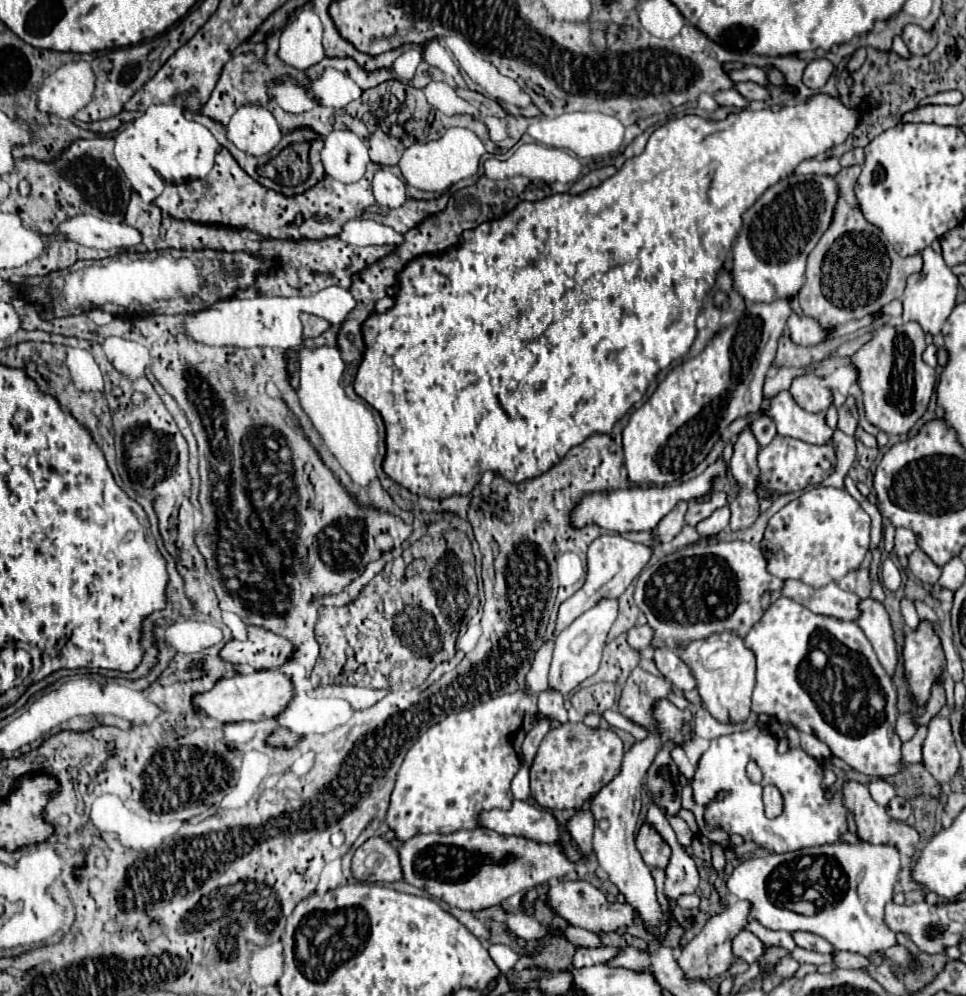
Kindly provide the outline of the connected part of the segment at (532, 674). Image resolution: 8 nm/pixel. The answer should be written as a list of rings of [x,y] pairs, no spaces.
[[[554,638],[548,640],[548,642],[544,642],[540,646],[540,650],[536,652],[534,662],[532,662],[532,668],[526,674],[526,694],[538,694],[538,692],[546,690],[552,648],[554,648]]]

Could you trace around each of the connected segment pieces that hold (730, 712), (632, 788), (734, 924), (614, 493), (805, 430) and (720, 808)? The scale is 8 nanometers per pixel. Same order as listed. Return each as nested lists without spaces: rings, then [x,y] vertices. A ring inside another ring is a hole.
[[[714,634],[706,640],[690,642],[690,646],[676,652],[690,666],[702,704],[718,722],[738,724],[748,718],[754,688],[754,654],[746,650],[742,638],[734,634]]]
[[[662,698],[662,700],[656,700],[652,706],[652,720],[654,720],[654,728],[648,730],[648,736],[644,740],[634,742],[630,746],[630,750],[624,752],[620,772],[606,786],[602,786],[602,790],[592,798],[592,814],[596,820],[594,854],[598,856],[600,868],[604,870],[608,880],[612,884],[616,884],[618,890],[626,896],[626,900],[636,908],[636,912],[644,920],[646,928],[656,936],[660,918],[662,918],[660,904],[656,900],[656,886],[654,886],[650,868],[644,864],[640,852],[634,846],[636,824],[638,824],[638,814],[640,814],[640,788],[642,788],[642,780],[644,780],[650,764],[654,762],[654,756],[658,754],[658,750],[672,738],[680,736],[684,722],[690,720],[690,710],[676,708],[670,700]],[[602,822],[606,822],[604,828],[600,826]]]
[[[738,900],[734,904],[730,904],[724,914],[716,914],[712,916],[706,926],[702,928],[702,932],[698,936],[694,936],[678,954],[676,962],[682,968],[686,980],[712,980],[724,972],[728,972],[728,968],[736,962],[736,956],[732,954],[730,942],[734,938],[736,932],[740,932],[748,922],[750,922],[750,908],[752,904],[746,900]]]
[[[720,458],[712,466],[708,466],[700,476],[690,478],[688,482],[676,486],[648,486],[648,488],[626,488],[626,490],[610,490],[610,492],[588,492],[580,498],[580,502],[570,512],[570,526],[584,528],[596,524],[600,528],[624,534],[638,530],[654,530],[656,524],[676,506],[680,500],[696,500],[712,490],[712,480],[726,472],[726,460]]]
[[[786,390],[772,398],[764,398],[762,412],[774,420],[778,434],[782,436],[800,438],[810,444],[822,444],[832,436],[824,414],[812,414],[794,406],[794,398],[790,398]]]
[[[764,724],[754,726],[750,730],[744,730],[744,732],[732,732],[732,734],[720,736],[720,738],[710,742],[710,748],[702,754],[702,758],[700,758],[698,766],[696,766],[694,778],[690,782],[694,802],[706,806],[706,812],[704,812],[706,824],[712,826],[712,828],[722,828],[728,834],[740,834],[744,840],[754,840],[758,846],[764,846],[770,852],[778,852],[778,854],[808,848],[808,846],[822,846],[822,844],[838,842],[840,834],[848,830],[846,828],[846,808],[842,806],[840,792],[834,792],[832,800],[826,800],[824,798],[824,788],[820,786],[820,782],[822,782],[822,766],[820,766],[820,762],[816,758],[810,758],[800,748],[792,748],[786,754],[778,754],[776,748],[778,748],[778,738]],[[750,760],[754,760],[760,766],[762,774],[764,774],[760,784],[752,784],[748,780],[748,776],[746,776],[746,764]],[[766,784],[774,784],[780,790],[782,798],[784,798],[782,814],[778,818],[772,818],[772,820],[766,818],[764,806],[762,806],[762,788]],[[720,790],[730,790],[730,794],[724,800],[714,802],[714,798],[716,798],[716,794]]]

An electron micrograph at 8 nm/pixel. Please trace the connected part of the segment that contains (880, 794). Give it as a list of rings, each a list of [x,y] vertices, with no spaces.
[[[882,778],[872,780],[872,782],[868,784],[868,790],[870,790],[872,798],[874,798],[878,804],[882,804],[882,806],[886,806],[886,804],[896,796],[894,788],[892,788],[886,780],[882,780]]]

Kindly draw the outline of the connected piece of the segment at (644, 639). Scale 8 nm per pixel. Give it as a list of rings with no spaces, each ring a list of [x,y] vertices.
[[[634,626],[626,632],[628,636],[628,644],[634,648],[634,650],[644,650],[650,646],[650,638],[652,638],[652,630],[650,626]]]

